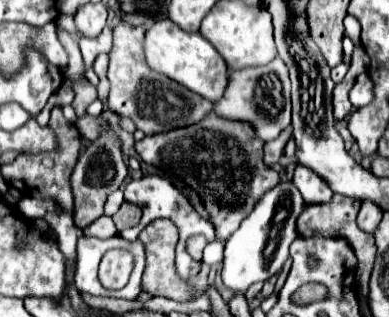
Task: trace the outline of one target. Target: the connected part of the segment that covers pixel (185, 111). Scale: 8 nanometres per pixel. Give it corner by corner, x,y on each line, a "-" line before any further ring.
120,23
114,27
114,47
110,51
110,95
108,95
108,109
130,117
140,131
146,135
164,133
178,127
188,127
204,119
212,109
214,103
208,99
192,93
184,85
170,81
168,77
152,71
144,59
144,27
130,27
128,23

